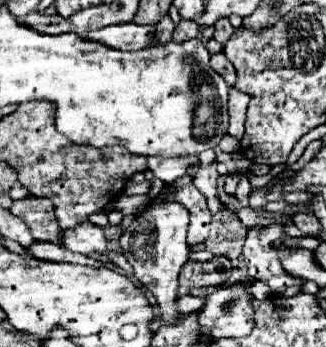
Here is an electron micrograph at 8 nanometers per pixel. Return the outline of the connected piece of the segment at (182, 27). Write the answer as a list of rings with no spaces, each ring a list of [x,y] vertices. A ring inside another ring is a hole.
[[[181,19],[177,25],[175,25],[175,31],[173,31],[173,39],[177,43],[181,43],[181,39],[191,39],[191,37],[197,37],[199,33],[199,25],[191,19]]]

